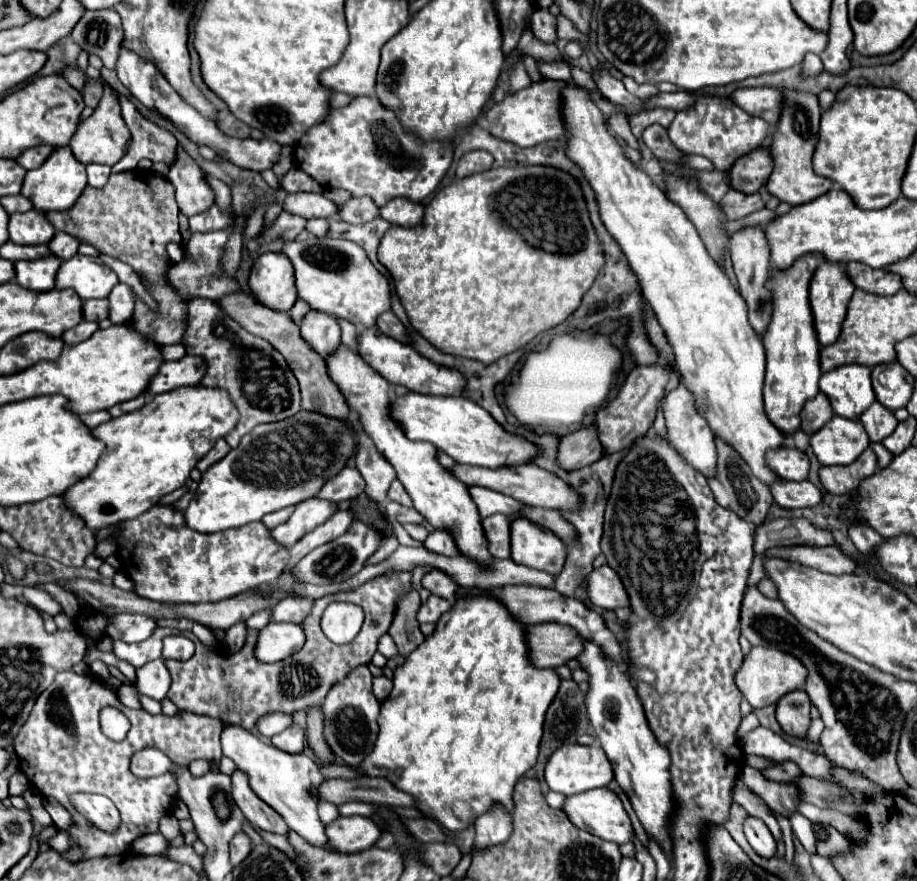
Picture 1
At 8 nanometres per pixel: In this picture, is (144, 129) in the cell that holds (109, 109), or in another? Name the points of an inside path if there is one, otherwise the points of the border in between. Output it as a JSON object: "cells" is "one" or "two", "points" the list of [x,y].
{"cells":"two","points":[[112,168],[126,155],[126,148],[128,148],[130,143],[130,131],[121,115],[116,92]]}

